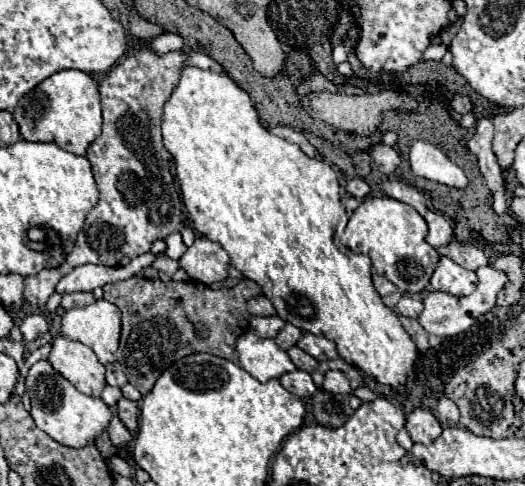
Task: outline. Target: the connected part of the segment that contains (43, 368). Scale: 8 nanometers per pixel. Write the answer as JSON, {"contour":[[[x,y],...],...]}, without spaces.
{"contour":[[[47,360],[31,366],[25,386],[31,396],[31,416],[43,432],[47,432],[55,442],[69,448],[83,448],[93,444],[99,434],[103,434],[111,420],[111,410],[101,398],[85,396],[69,380],[65,380]]]}

